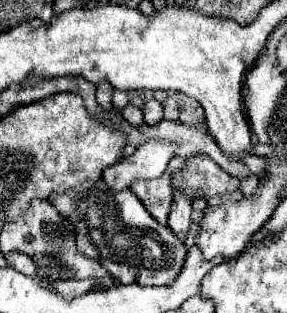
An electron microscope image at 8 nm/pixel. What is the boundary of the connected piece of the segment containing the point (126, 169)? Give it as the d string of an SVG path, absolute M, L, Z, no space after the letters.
M152 139L140 145L134 151L134 155L124 157L118 163L106 167L102 173L102 181L114 191L128 189L134 181L160 177L166 171L166 165L172 157L174 145L170 141Z

